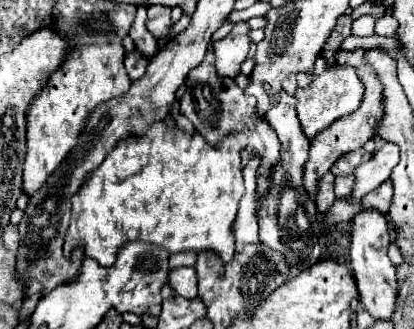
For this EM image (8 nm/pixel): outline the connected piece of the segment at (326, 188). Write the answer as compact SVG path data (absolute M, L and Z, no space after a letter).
M326 173L326 177L322 177L322 181L318 183L318 195L316 195L316 207L320 213L326 213L334 201L336 201L336 195L334 195L334 175L332 173Z

